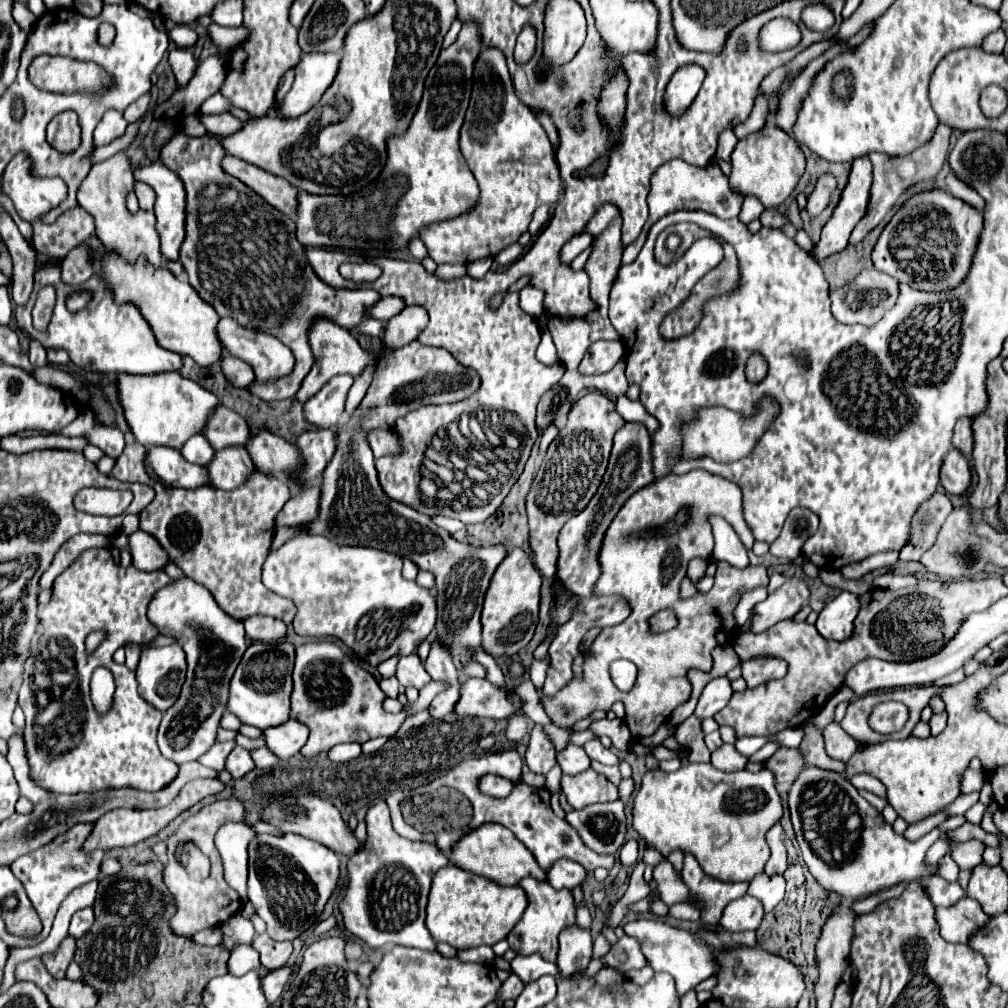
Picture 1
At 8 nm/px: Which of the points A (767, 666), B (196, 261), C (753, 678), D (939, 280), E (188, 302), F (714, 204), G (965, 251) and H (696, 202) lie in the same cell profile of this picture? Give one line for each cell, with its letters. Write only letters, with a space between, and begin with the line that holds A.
A C
B
D G
E
F H

